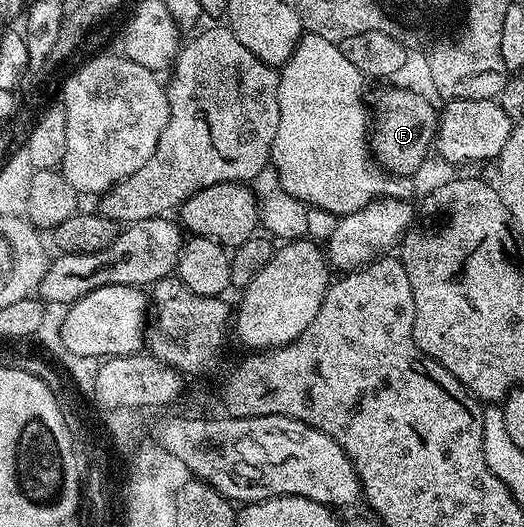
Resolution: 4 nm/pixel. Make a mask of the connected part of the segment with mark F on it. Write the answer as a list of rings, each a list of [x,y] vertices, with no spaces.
[[[386,89],[378,97],[378,106],[372,109],[371,154],[386,172],[411,175],[421,167],[426,152],[431,152],[437,128],[436,109],[424,98],[406,89]]]

